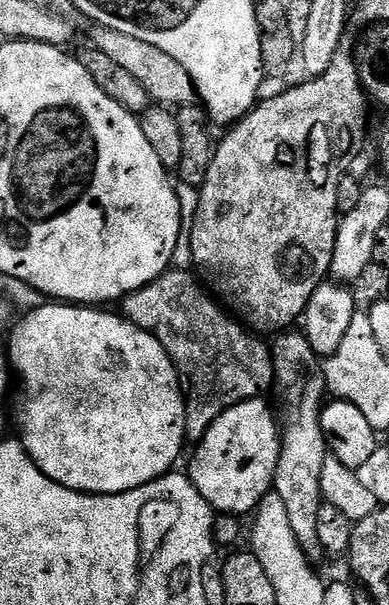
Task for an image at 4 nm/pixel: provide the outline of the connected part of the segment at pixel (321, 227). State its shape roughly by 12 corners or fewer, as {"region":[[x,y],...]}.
{"region":[[358,64],[220,136],[196,270],[254,332],[330,278],[365,147]]}

